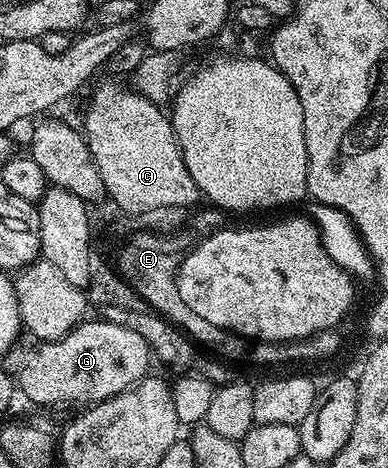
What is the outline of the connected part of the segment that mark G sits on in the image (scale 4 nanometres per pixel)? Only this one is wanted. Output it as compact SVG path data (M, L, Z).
M99 319L81 320L65 337L56 341L46 341L37 344L36 350L29 352L24 360L18 376L18 389L25 393L36 405L80 405L87 407L96 405L111 397L113 393L120 393L124 389L131 389L140 380L140 369L150 367L150 350L146 339L138 335L138 331L130 331L126 327L112 325L109 321Z

